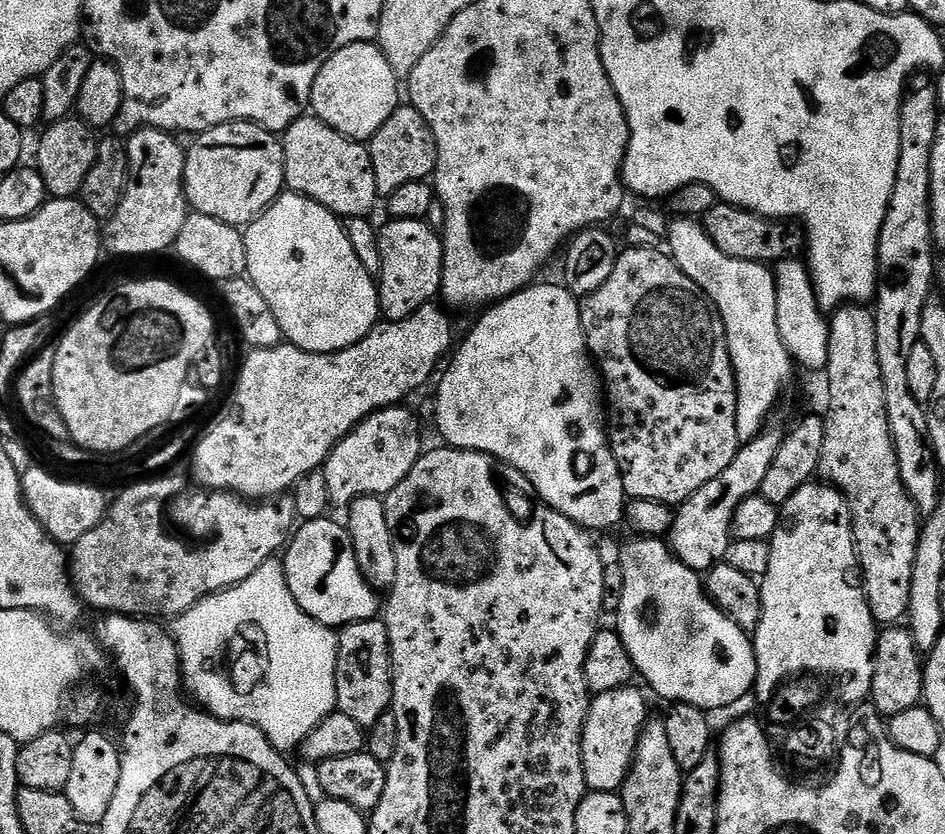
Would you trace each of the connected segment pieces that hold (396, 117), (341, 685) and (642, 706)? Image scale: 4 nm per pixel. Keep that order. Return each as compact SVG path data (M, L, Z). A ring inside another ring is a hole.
M401 106L386 118L382 130L374 134L370 141L372 165L374 166L374 182L376 191L386 198L398 190L398 186L406 186L406 182L427 181L436 170L436 143L434 134L418 114L418 110L411 106Z
M383 619L347 624L338 632L336 706L365 730L374 726L392 706L392 651Z
M636 686L592 696L582 734L582 766L591 791L619 793L632 768L636 747L649 719L648 700Z

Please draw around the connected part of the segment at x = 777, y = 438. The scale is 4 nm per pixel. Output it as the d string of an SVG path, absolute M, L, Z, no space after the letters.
M765 423L762 431L752 440L743 441L734 462L730 462L730 466L726 466L718 478L710 478L702 490L675 509L676 517L666 540L673 554L690 570L707 574L715 564L724 563L726 550L734 539L734 510L738 510L741 500L759 493L762 481L770 471L770 462L774 462L774 454L778 454L778 446L782 446L784 441L785 425L772 423Z

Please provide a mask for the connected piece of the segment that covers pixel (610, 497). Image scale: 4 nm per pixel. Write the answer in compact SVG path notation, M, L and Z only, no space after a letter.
M541 282L533 283L531 286L521 288L520 291L516 292L513 296L508 296L505 300L501 300L489 307L487 311L483 313L484 317L477 322L472 328L472 333L465 338L464 341L459 341L458 347L455 349L454 355L451 357L452 365L448 369L443 369L442 375L439 377L440 389L436 392L436 424L440 427L440 432L444 435L443 443L445 445L454 448L466 448L470 452L485 452L487 456L495 456L497 460L502 460L504 463L509 464L512 468L517 468L525 478L534 486L534 490L540 495L541 500L548 504L554 510L558 510L558 514L562 514L566 518L570 518L574 523L580 525L582 528L589 530L597 530L596 528L612 528L616 523L623 521L626 516L626 497L624 495L624 487L622 486L622 478L620 477L620 471L618 470L618 462L614 458L612 453L612 446L608 442L608 434L606 431L606 416L602 411L602 377L593 361L592 354L588 350L588 343L584 337L584 331L582 330L582 322L580 321L580 300L573 296L567 288L561 286L559 283L556 284L540 284Z

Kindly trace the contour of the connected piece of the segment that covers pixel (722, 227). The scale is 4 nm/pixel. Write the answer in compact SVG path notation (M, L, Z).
M716 203L702 217L702 223L710 242L714 242L726 258L738 258L742 262L775 266L782 260L799 257L806 248L806 233L799 223L760 216L733 204Z

